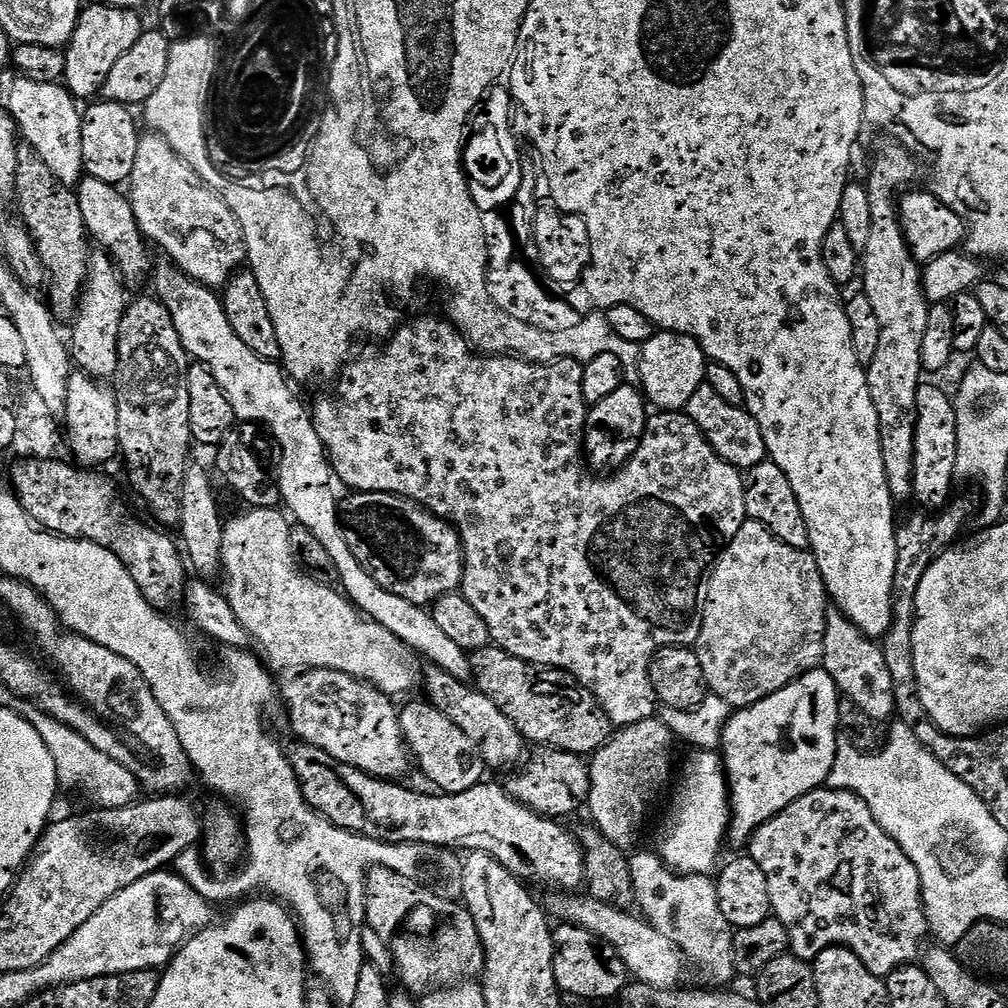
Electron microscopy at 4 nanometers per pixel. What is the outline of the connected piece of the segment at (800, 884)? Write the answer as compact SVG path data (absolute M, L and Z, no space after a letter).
M821 786L812 792L807 792L805 796L800 796L793 804L786 806L786 810L782 810L774 819L767 820L762 827L756 830L750 841L750 855L754 862L758 862L758 866L762 866L762 874L766 874L766 886L770 886L772 916L781 920L786 926L791 955L811 962L827 948L848 948L854 954L858 954L858 958L862 958L866 970L870 970L875 976L881 978L887 978L894 970L909 967L913 962L921 959L922 949L925 947L924 939L929 939L930 929L920 895L918 870L914 862L906 858L898 842L891 840L886 830L878 826L870 806L866 806L866 802L862 802L862 798L858 798L854 793L840 792L836 788Z

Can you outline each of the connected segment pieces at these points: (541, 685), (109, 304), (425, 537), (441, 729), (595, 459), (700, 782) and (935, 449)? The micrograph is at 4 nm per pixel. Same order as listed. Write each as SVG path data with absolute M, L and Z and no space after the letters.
M493 647L488 693L491 700L521 734L536 746L557 748L575 756L591 757L613 736L612 719L602 710L598 698L590 694L569 672L540 668Z
M107 254L93 255L88 262L88 282L74 317L70 351L72 363L79 371L97 378L115 377L120 370L118 338L122 330L124 310L128 307L129 297L124 297L126 281L116 269L115 262Z
M358 492L340 505L340 525L350 554L390 594L428 606L464 583L464 547L447 520L393 492Z
M408 704L399 709L400 725L404 740L408 744L409 753L420 763L424 776L432 784L437 784L439 791L444 794L469 792L470 789L485 779L486 765L478 746L446 718L433 704Z
M624 382L618 390L614 391L614 394L607 395L606 398L597 404L591 405L588 409L588 421L584 427L584 455L587 463L593 469L615 470L623 468L628 459L636 453L640 440L644 437L644 428L648 425L650 415L649 409L646 407L646 397L639 387L633 386L631 388L629 384L631 383Z
M696 750L691 755L684 764L684 777L672 796L658 848L660 859L681 876L705 875L717 867L716 859L720 847L726 844L730 823L730 785L723 759L716 752Z
M921 383L916 399L916 433L914 434L914 478L912 494L915 503L920 503L924 510L940 510L953 499L952 484L957 483L956 459L958 458L958 422L952 405L953 397L948 396L936 384Z

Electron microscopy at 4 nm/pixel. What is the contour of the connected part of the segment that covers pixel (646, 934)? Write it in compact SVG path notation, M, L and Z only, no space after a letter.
M552 894L546 900L546 908L557 921L573 924L582 930L590 930L598 938L602 938L622 958L628 968L629 977L641 984L649 984L652 988L676 990L681 987L680 979L684 976L685 957L681 951L673 947L665 935L660 934L654 925L639 915L631 916L631 911L606 906L606 902L598 902L587 894Z

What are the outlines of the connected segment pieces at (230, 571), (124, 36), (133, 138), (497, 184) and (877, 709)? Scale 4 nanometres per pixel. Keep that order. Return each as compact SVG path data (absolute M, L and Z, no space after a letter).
M249 507L244 510L241 516L236 516L232 521L230 519L224 525L224 538L221 546L221 560L222 576L228 579L228 589L226 595L230 606L234 610L234 614L238 618L238 622L242 622L242 626L247 630L251 643L257 644L261 648L259 651L262 653L263 659L266 661L267 667L272 670L281 668L282 671L288 672L291 668L295 670L311 670L314 668L321 668L322 670L334 670L342 674L350 674L359 680L365 680L367 684L372 684L378 689L379 692L386 693L387 696L399 698L404 696L412 687L417 687L418 676L416 680L416 664L414 653L411 648L408 648L398 638L394 638L394 634L390 634L390 630L386 630L382 626L378 626L374 621L365 618L360 609L355 608L349 602L347 596L343 591L337 590L335 587L321 584L320 581L308 575L303 571L297 561L296 556L292 552L292 543L290 542L290 534L292 533L293 525L290 523L289 517L285 515L279 507L270 509L258 509Z
M96 2L81 11L72 41L66 46L66 70L64 71L63 85L73 98L80 102L88 102L99 97L104 90L104 83L110 70L140 41L140 36L146 30L146 24L140 21L139 11L131 8L115 8Z
M105 99L89 103L83 109L80 117L82 158L84 159L84 171L88 176L117 186L123 185L123 180L124 183L131 181L134 158L138 155L138 142L142 135L141 129L136 129L136 120L132 117L132 112L133 109L129 105L115 104Z
M498 84L489 89L474 118L477 128L469 135L464 148L465 175L469 178L471 190L482 208L499 211L504 200L523 187L523 164L520 160L519 144L513 136L512 119L514 101L511 91Z
M832 610L828 613L828 625L826 626L826 638L824 639L824 663L822 665L825 672L834 678L836 688L843 699L854 702L856 706L867 714L871 720L883 722L891 721L896 711L894 702L894 682L890 682L890 669L886 667L883 647L873 637L862 634L854 622L847 620L839 610Z

